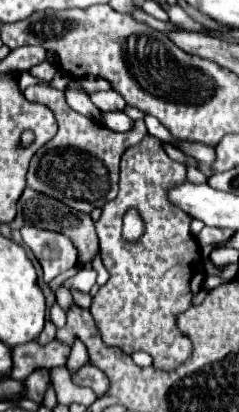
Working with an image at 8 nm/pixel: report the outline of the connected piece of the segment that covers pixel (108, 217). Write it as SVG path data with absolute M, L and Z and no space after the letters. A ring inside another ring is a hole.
M148 134L142 138L140 144L124 152L120 162L120 192L114 200L106 202L106 206L102 208L102 216L96 222L100 258L110 272L110 280L100 286L98 294L94 296L90 314L102 334L102 340L108 346L118 346L126 354L138 350L148 352L152 354L152 366L164 372L174 370L190 356L190 340L178 330L176 318L180 312L192 306L192 298L200 292L202 278L206 274L200 258L200 246L190 232L190 218L186 218L186 214L182 214L182 210L178 210L176 206L170 206L170 200L166 198L166 190L174 184L182 184L184 180L186 166L170 160L168 154L162 150L162 142ZM130 208L136 208L144 222L144 234L134 242L122 238L123 216Z

